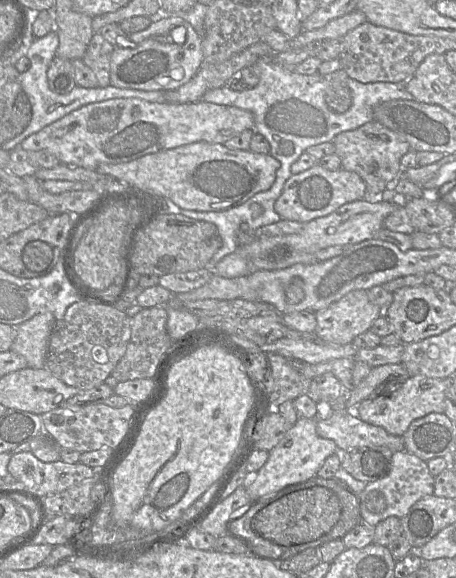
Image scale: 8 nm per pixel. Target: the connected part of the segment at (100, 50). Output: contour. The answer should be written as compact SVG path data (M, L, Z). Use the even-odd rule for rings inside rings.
M97 32L94 33L82 58L97 77L99 87L110 85L110 59L114 49L115 46Z

